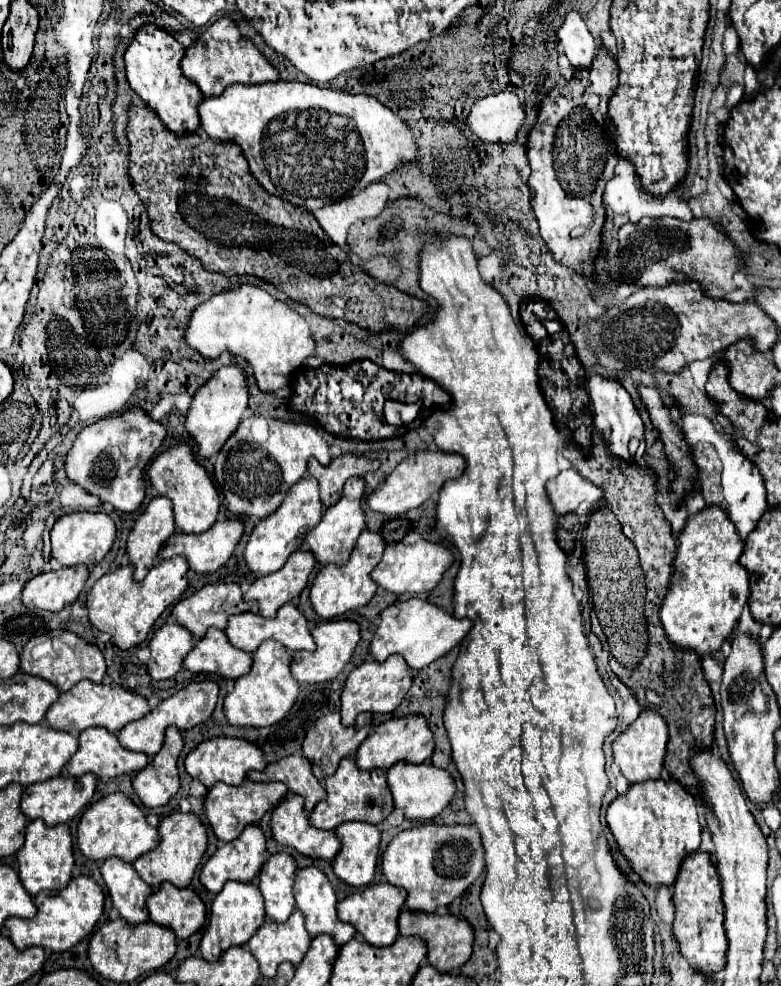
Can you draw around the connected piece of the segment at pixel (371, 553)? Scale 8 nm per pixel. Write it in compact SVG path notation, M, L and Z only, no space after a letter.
M365 528L357 540L355 550L351 552L349 560L343 566L327 564L315 576L315 582L311 586L311 596L309 596L313 610L323 618L337 618L349 610L365 606L377 590L377 584L371 578L371 570L381 562L385 546L387 546L387 542L383 540L383 536L379 532L371 532Z

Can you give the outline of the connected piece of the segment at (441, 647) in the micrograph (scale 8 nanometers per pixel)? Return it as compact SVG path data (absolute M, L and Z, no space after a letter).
M411 598L405 602L397 602L389 606L387 610L383 610L381 622L375 630L369 650L377 662L385 662L389 656L401 654L413 670L421 670L429 666L433 660L445 656L453 646L457 646L467 636L469 630L471 630L469 618L459 620L431 602Z

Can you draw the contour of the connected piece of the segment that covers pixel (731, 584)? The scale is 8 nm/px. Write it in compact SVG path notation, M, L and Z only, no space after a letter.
M707 506L699 514L691 516L685 530L679 536L679 548L673 562L673 576L669 582L667 596L661 604L661 624L675 648L695 650L699 658L721 650L725 640L731 640L735 626L739 624L745 602L749 600L749 572L739 564L743 542L739 542L735 526L719 506Z

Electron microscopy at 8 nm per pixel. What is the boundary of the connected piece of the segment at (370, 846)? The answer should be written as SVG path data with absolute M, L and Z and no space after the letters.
M343 822L335 832L341 840L341 850L333 860L335 874L351 886L367 886L377 868L379 828L367 822Z

